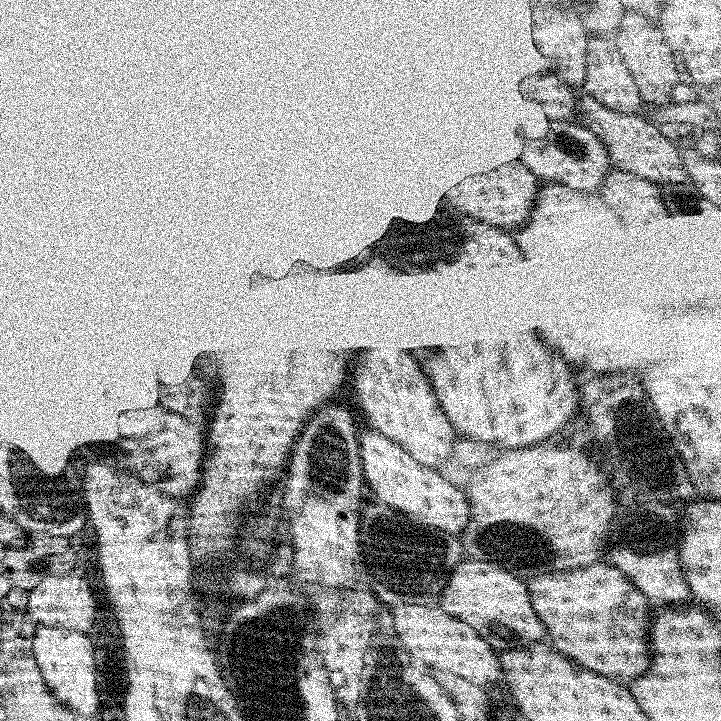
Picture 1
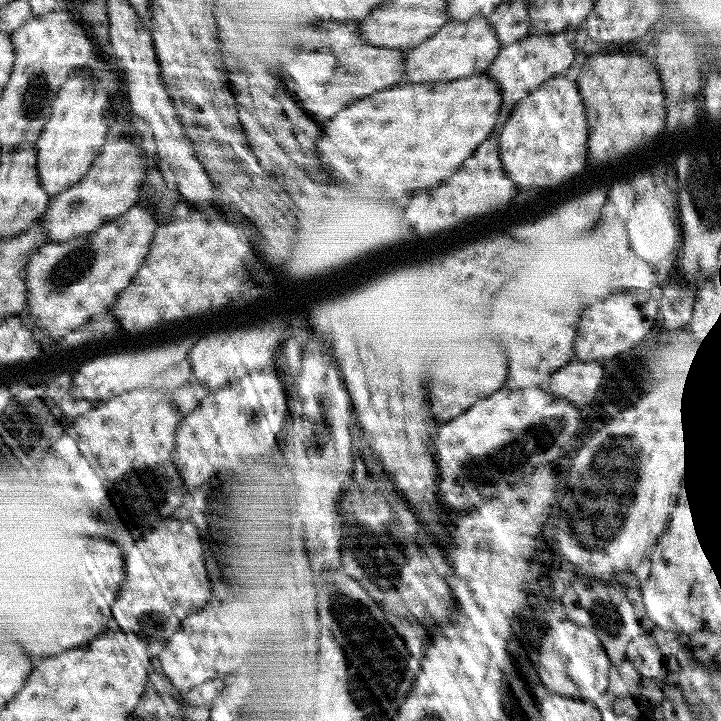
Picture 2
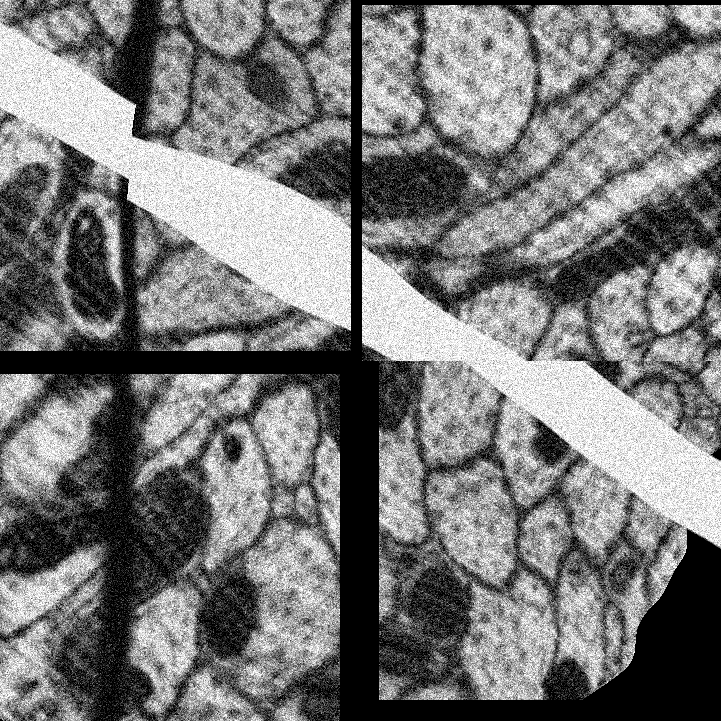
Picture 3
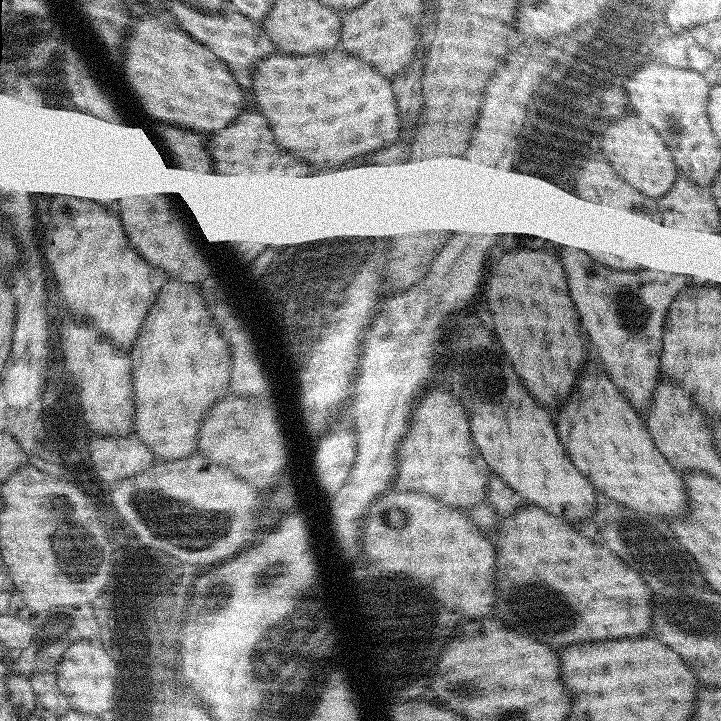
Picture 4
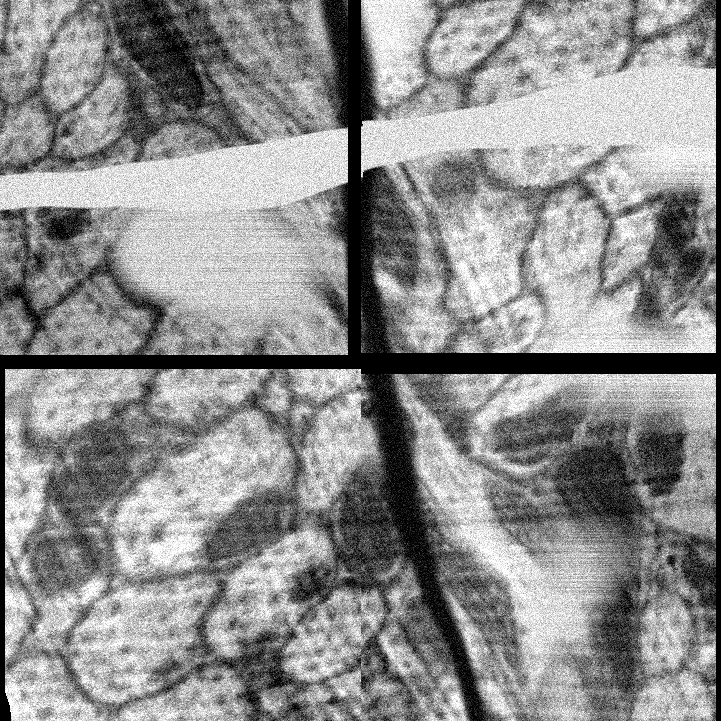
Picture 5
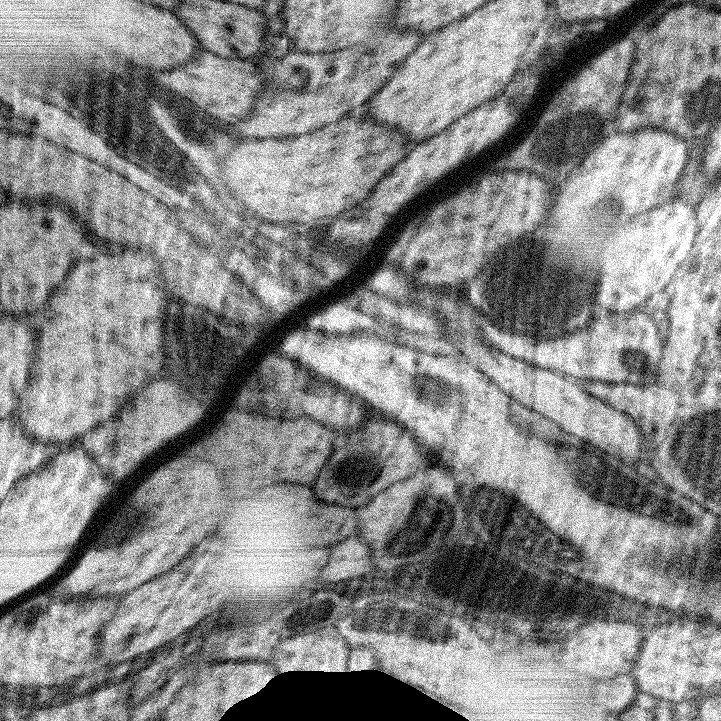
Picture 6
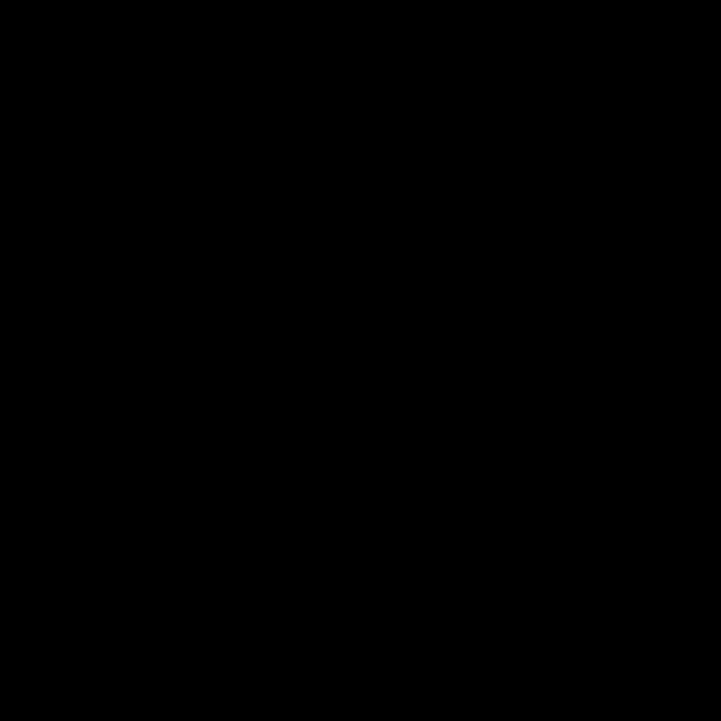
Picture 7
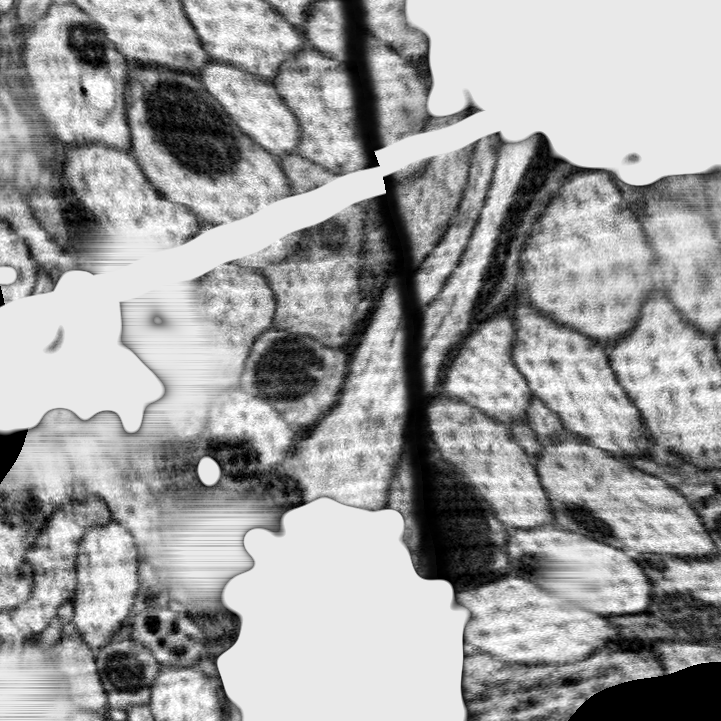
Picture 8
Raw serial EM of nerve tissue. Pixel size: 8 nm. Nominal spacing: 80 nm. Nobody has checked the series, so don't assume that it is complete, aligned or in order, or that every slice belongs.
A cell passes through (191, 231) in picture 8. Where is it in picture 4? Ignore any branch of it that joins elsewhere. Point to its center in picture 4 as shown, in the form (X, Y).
(85, 245)

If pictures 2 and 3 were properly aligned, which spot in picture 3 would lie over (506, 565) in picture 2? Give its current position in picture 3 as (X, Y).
(11, 340)

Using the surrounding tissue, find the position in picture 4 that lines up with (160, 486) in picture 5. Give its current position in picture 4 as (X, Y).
(616, 568)

